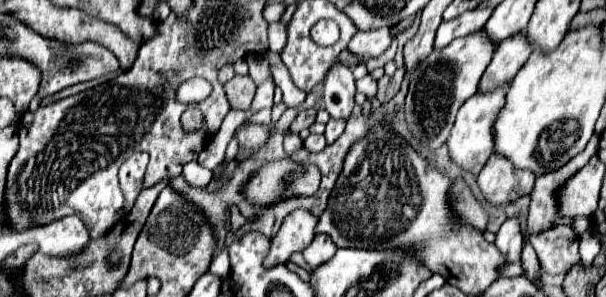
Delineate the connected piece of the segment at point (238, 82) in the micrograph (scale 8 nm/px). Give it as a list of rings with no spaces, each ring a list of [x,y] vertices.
[[[235,75],[231,81],[225,83],[225,91],[229,95],[229,103],[233,109],[247,109],[255,97],[257,85],[249,75]]]

